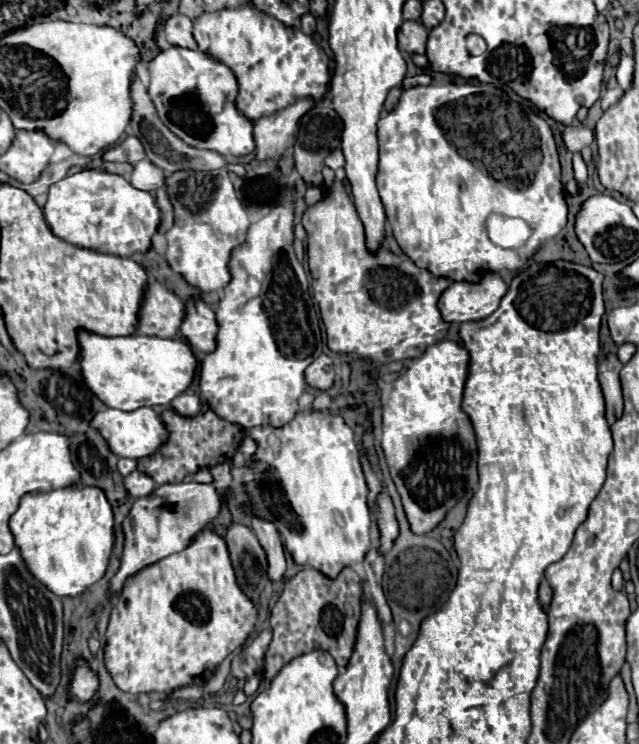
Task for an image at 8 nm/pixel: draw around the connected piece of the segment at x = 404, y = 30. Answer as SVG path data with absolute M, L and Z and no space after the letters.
M404 21L398 33L398 49L404 53L424 53L428 31L420 21Z

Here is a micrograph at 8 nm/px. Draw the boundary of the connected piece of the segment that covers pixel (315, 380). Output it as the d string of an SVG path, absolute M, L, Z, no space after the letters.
M322 353L318 359L312 361L312 365L308 365L308 369L304 371L304 379L310 387L320 389L320 391L328 391L334 383L332 359Z

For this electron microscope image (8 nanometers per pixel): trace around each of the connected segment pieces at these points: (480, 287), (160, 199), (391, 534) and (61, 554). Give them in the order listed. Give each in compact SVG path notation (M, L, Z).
M480 273L480 281L454 281L440 295L438 309L444 321L478 321L494 313L506 293L500 273Z
M160 187L154 193L154 197L156 197L156 205L158 205L160 213L162 213L162 221L160 221L158 233L166 233L172 227L172 223L174 223L174 211L172 211L172 205L168 201L168 195L166 195L166 189L164 187Z
M386 489L378 497L378 507L380 507L380 515L378 515L380 549L386 553L392 547L392 541L398 535L398 525L396 525L396 519L394 519L394 505L392 505Z
M64 487L48 493L26 493L10 517L10 531L30 573L58 597L76 597L96 583L114 545L114 515L102 489Z

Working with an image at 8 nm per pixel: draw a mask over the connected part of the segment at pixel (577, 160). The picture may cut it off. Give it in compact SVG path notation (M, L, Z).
M576 153L576 157L574 157L574 177L578 179L580 187L584 187L584 185L586 185L588 173L586 173L586 163L584 163L584 159L582 159L582 155L580 155L580 153Z

